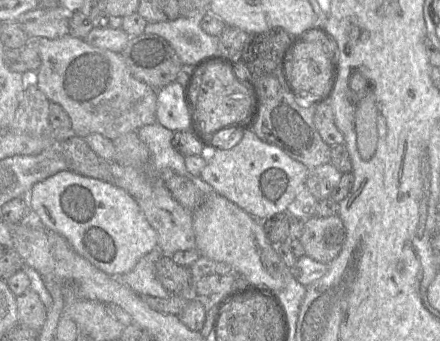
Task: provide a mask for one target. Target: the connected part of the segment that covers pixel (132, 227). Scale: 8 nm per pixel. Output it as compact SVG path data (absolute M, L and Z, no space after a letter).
M63 170L32 187L28 194L28 206L41 225L62 235L79 255L109 276L130 272L144 255L158 245L157 234L147 221L138 201L111 181Z

